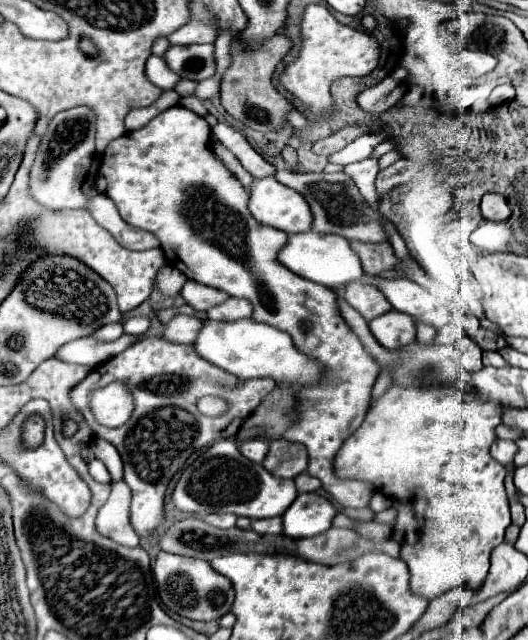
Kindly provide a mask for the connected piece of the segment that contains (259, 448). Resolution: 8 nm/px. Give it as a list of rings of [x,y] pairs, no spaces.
[[[251,438],[251,440],[245,440],[239,444],[239,450],[245,458],[249,458],[251,462],[257,462],[261,464],[267,456],[267,450],[269,450],[269,440],[263,440],[263,438]]]

